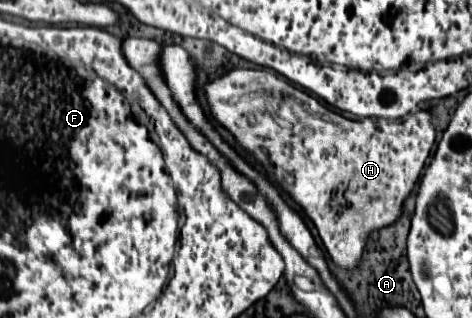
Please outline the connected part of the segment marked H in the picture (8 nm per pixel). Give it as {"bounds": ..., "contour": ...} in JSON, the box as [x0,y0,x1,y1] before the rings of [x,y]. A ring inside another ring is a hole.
{"bounds":[205,68,435,270],"contour":[[[269,68],[233,69],[229,74],[209,82],[205,86],[205,96],[215,120],[225,126],[241,146],[253,152],[265,168],[273,166],[275,178],[285,190],[289,190],[289,194],[303,206],[307,216],[317,226],[319,236],[333,262],[347,270],[357,266],[367,234],[375,228],[389,226],[389,222],[399,216],[403,200],[419,180],[421,170],[417,168],[425,166],[425,160],[435,142],[435,130],[427,112],[419,110],[399,120],[349,120]],[[287,176],[291,176],[293,184],[285,184]]]}

